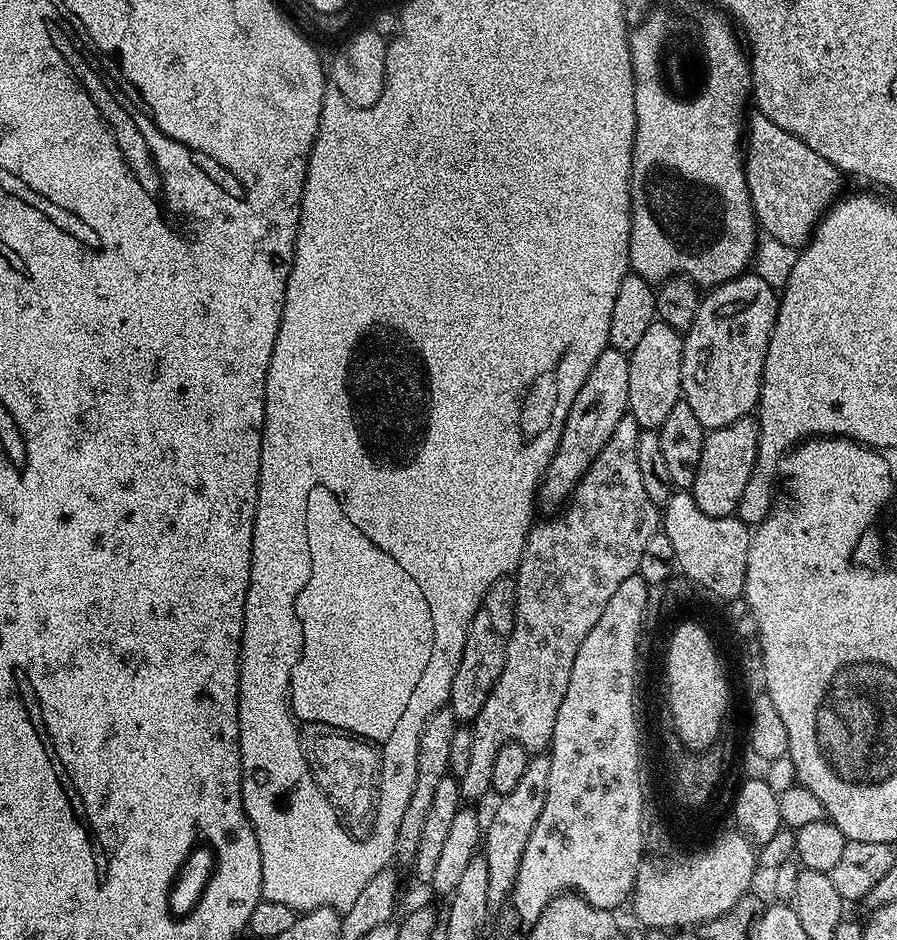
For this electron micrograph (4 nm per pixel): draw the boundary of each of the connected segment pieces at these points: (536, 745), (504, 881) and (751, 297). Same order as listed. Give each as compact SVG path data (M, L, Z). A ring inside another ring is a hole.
M624 415L618 422L618 426L614 426L614 434L610 434L610 442L606 442L606 446L602 446L598 458L594 458L594 462L586 470L584 477L578 482L578 486L572 492L566 507L559 514L556 514L561 514L561 516L556 516L553 520L544 520L541 524L540 521L533 523L528 530L528 541L524 547L520 565L514 573L516 581L516 617L514 618L514 630L510 634L510 642L506 650L506 666L502 670L494 690L486 698L486 706L482 706L482 710L476 715L476 719L471 725L470 763L466 765L466 774L458 777L460 794L465 801L476 802L472 800L480 800L484 795L489 795L492 786L490 770L494 766L494 758L498 755L498 750L502 750L504 744L522 742L524 747L532 754L539 753L551 745L552 735L554 734L554 722L558 718L558 706L562 706L562 698L566 694L566 686L570 686L570 670L574 670L574 658L578 658L578 646L582 646L582 642L586 639L586 634L590 634L590 630L597 624L598 618L602 618L602 610L606 610L606 605L610 602L610 598L618 591L618 585L621 582L626 582L626 578L639 573L640 563L642 562L642 550L646 550L646 542L650 542L650 538L654 533L661 531L661 509L654 502L650 502L649 496L646 495L646 489L642 487L642 473L638 471L638 438L641 431L640 423L632 415Z
M536 754L531 757L522 773L522 779L510 790L510 794L499 797L495 802L496 809L492 817L487 817L486 827L482 832L482 855L490 870L490 886L488 887L488 903L505 903L511 893L518 866L522 858L522 850L530 838L530 830L534 830L534 822L538 822L538 814L542 814L542 806L546 806L546 789L550 786L550 758L547 754Z
M755 274L735 276L711 289L701 299L694 326L690 326L684 336L680 391L682 399L688 403L690 410L694 410L694 415L698 417L698 422L702 422L705 430L730 426L730 422L738 422L738 418L749 415L759 405L764 363L774 330L777 307L777 289L762 282L762 278Z

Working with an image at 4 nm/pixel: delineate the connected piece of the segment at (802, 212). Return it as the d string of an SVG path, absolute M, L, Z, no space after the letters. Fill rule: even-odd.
M758 110L753 111L746 122L744 173L747 175L747 188L750 190L757 225L762 226L767 235L778 238L778 242L786 242L786 246L797 250L811 240L816 225L841 195L840 187L845 180L833 164L822 158L822 154L814 154L814 150L810 150L806 142L802 142L794 134L786 134L782 126L774 126L774 122L770 122L770 118L766 118Z

